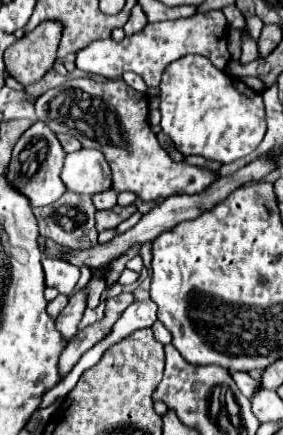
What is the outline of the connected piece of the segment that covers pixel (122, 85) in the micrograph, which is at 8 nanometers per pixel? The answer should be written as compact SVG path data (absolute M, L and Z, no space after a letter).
M91 78L67 80L65 84L55 86L39 96L35 102L35 112L37 120L45 122L55 134L77 136L83 148L103 152L113 170L115 192L131 190L143 200L155 200L169 194L201 192L205 184L217 180L217 174L211 170L171 160L149 128L147 96L135 92L123 78L105 82L95 82Z

